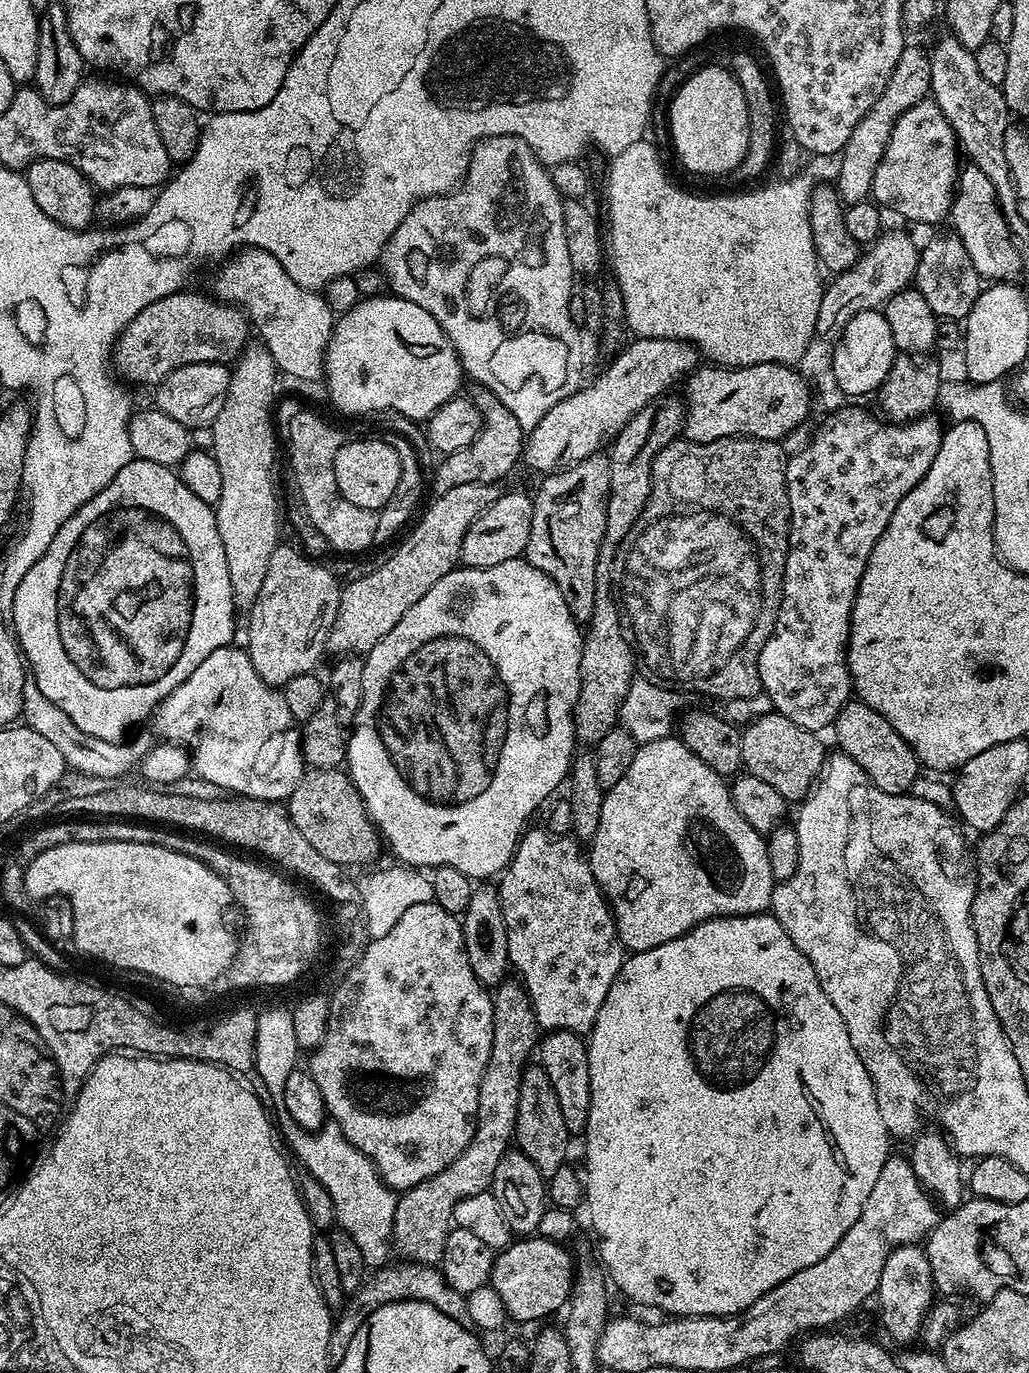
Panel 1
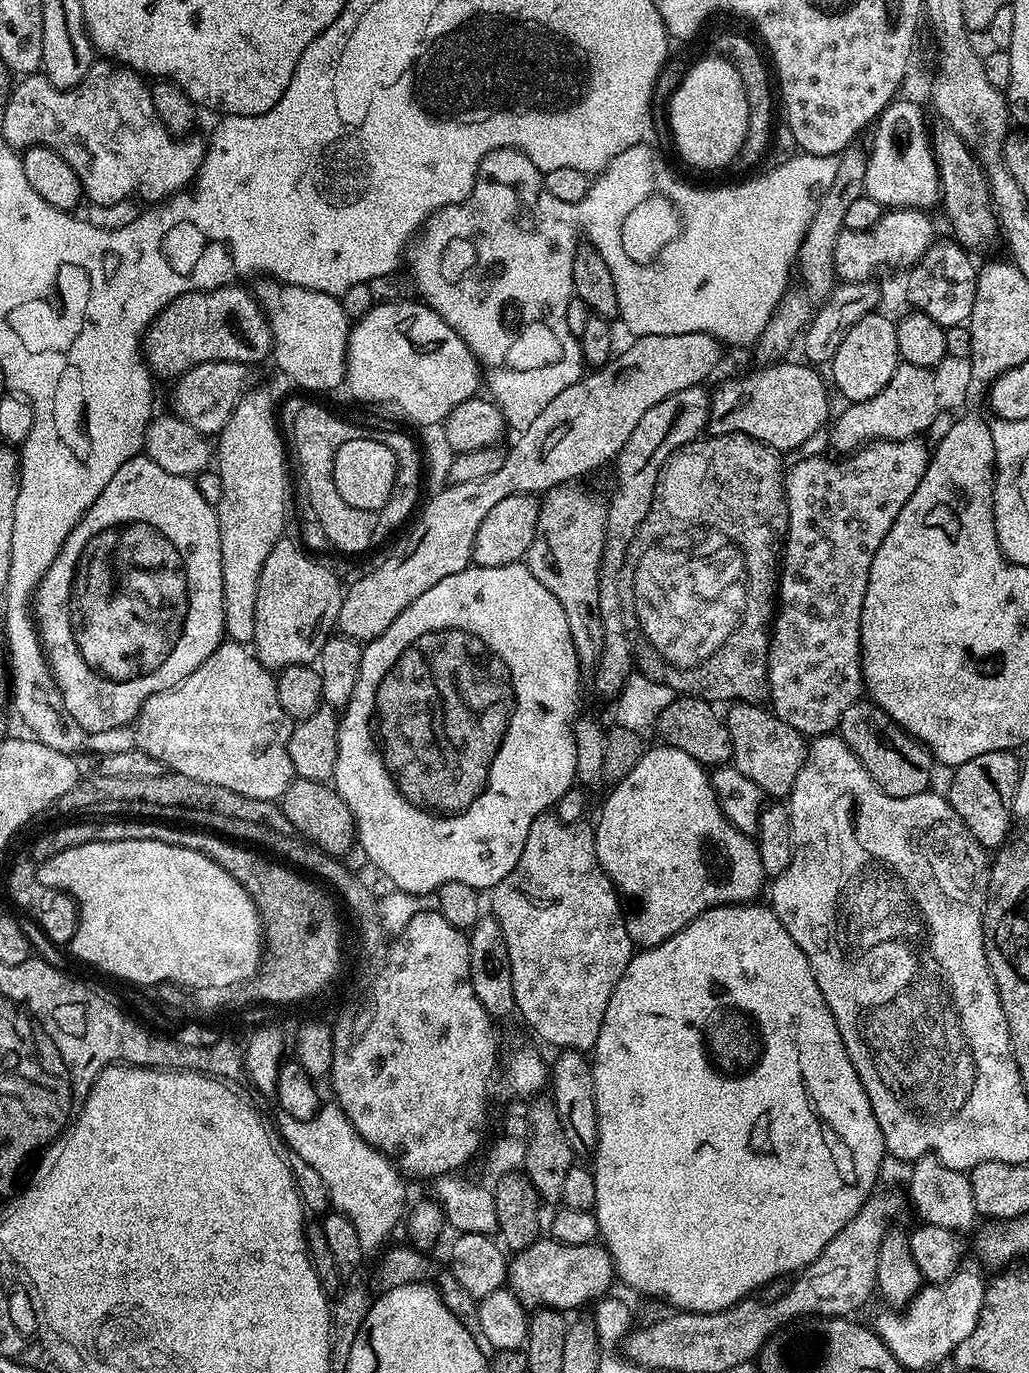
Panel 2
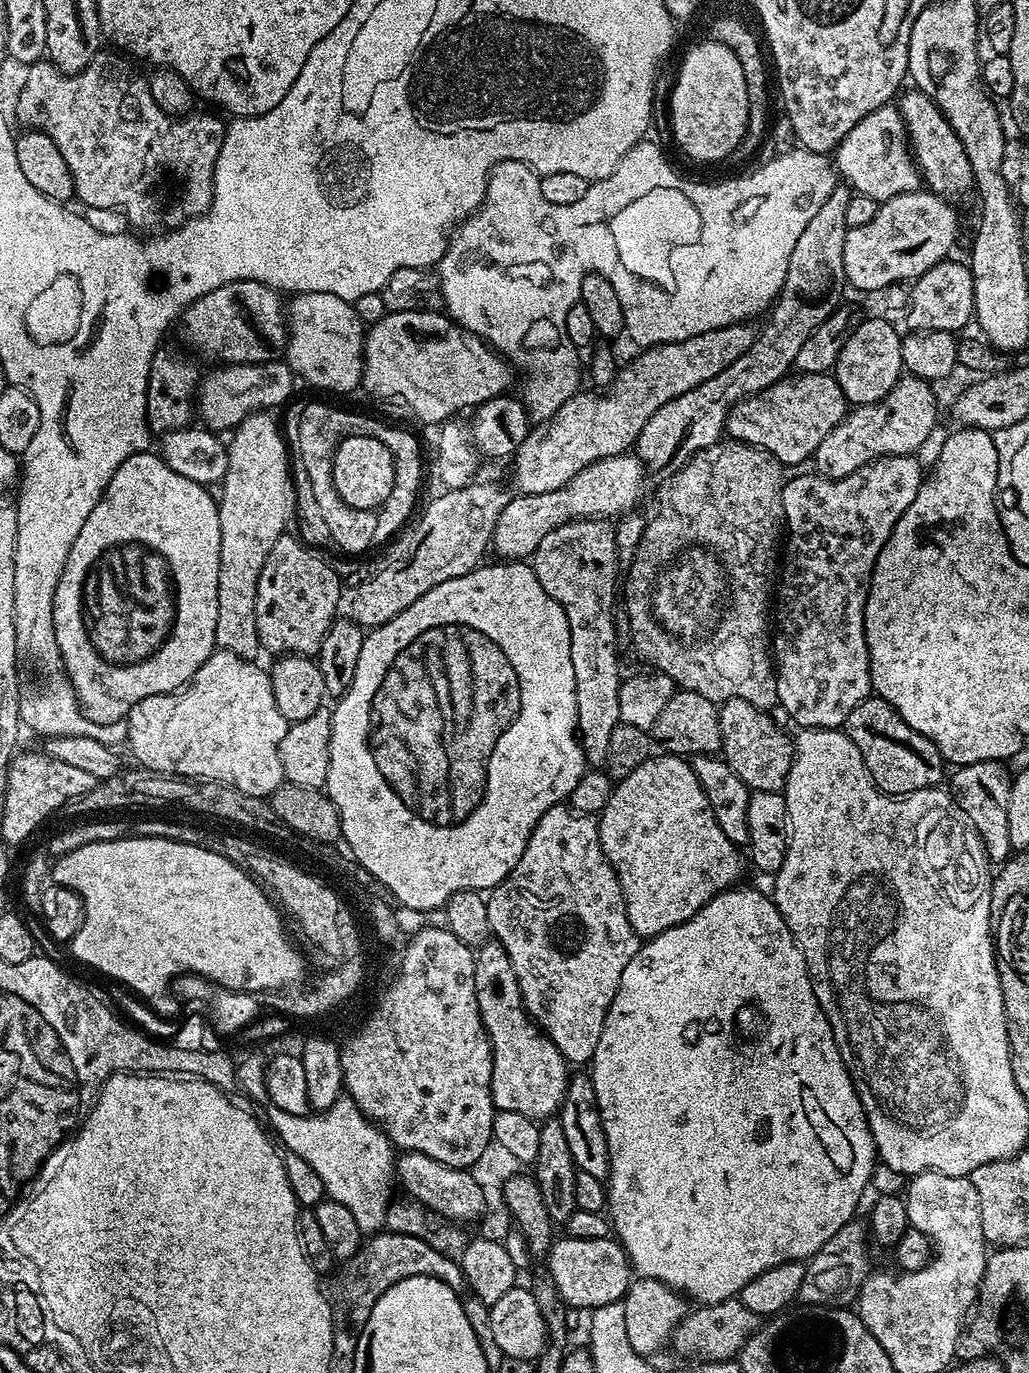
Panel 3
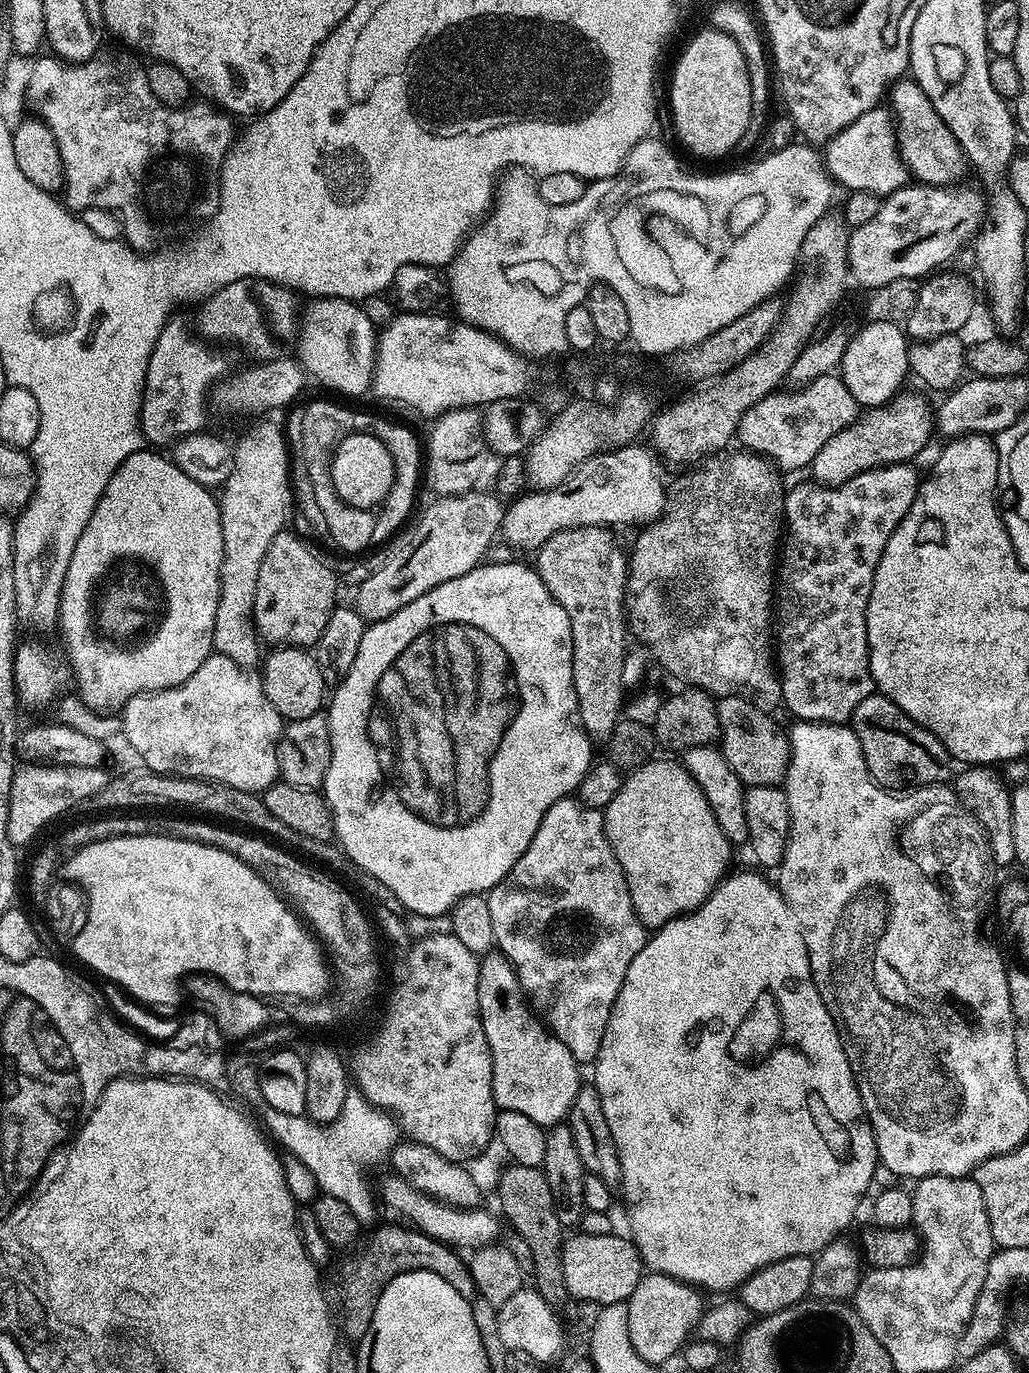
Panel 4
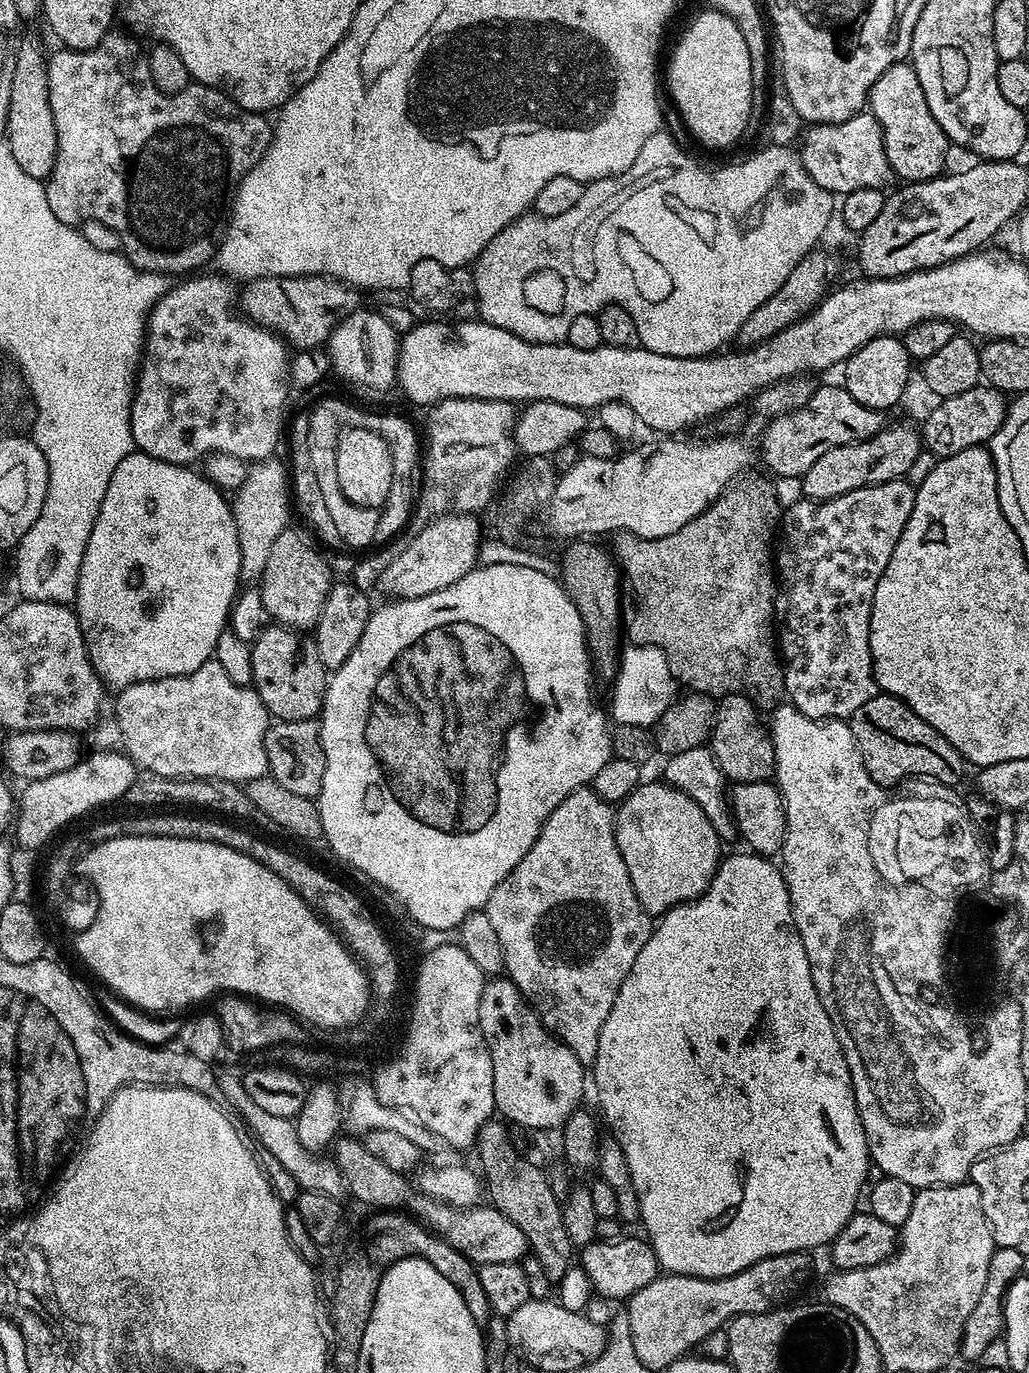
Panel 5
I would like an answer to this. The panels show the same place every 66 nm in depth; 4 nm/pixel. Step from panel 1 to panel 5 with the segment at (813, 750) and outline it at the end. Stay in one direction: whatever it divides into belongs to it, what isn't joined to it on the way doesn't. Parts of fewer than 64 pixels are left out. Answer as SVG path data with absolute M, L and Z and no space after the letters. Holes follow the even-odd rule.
M721 696L716 705L716 721L712 727L712 757L729 781L737 784L771 781L776 774L776 755L771 731L760 721L761 713L744 696Z

